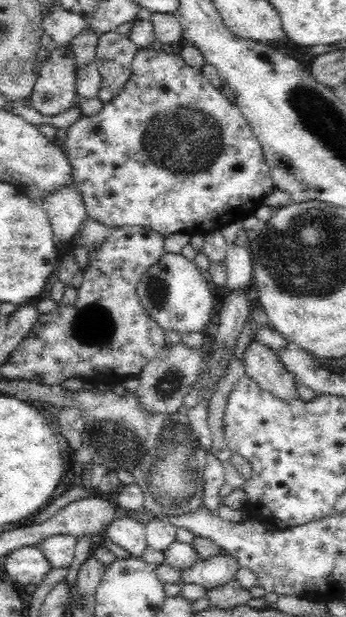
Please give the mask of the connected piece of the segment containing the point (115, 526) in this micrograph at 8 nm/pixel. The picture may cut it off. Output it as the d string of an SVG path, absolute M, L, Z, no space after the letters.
M132 516L113 519L105 527L102 537L136 558L141 558L147 547L145 523Z

